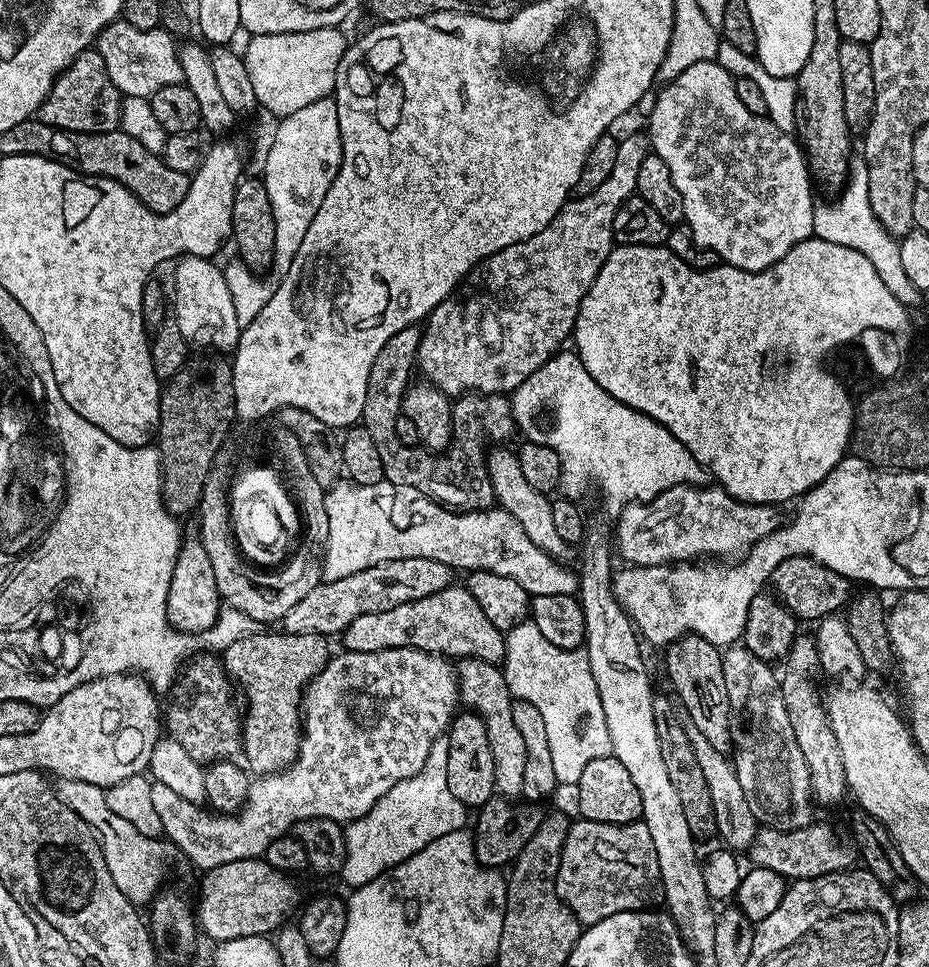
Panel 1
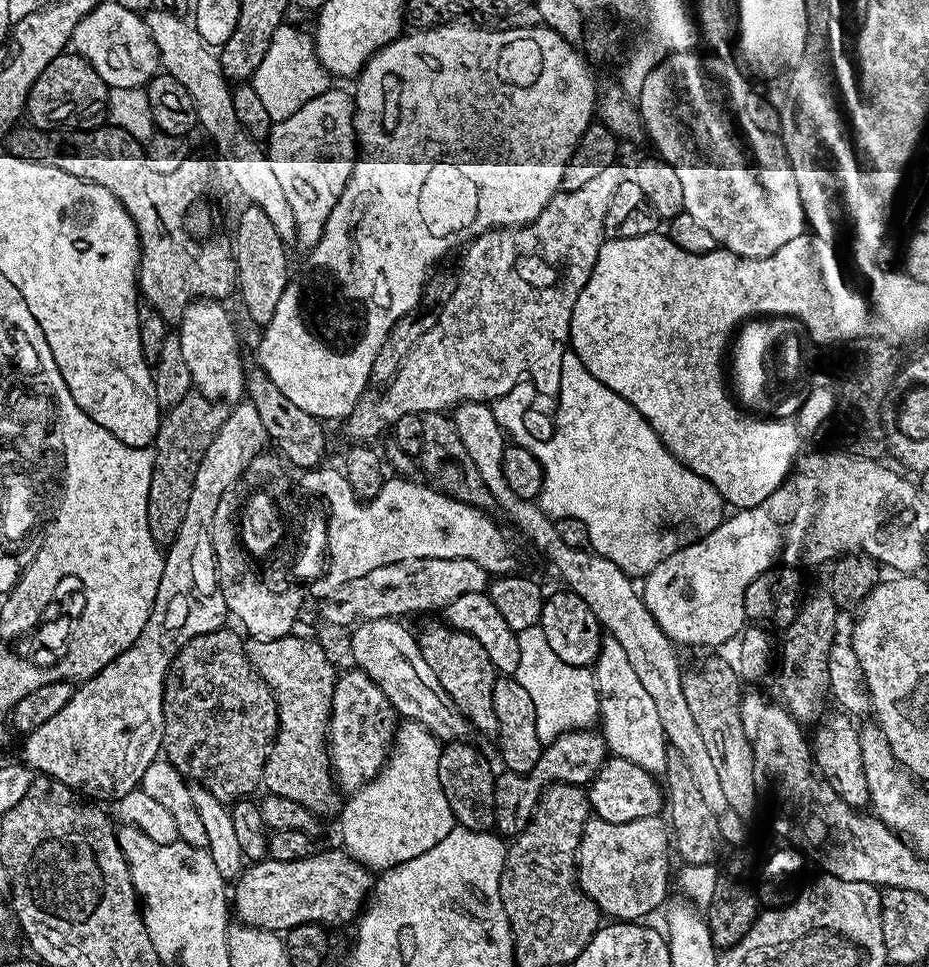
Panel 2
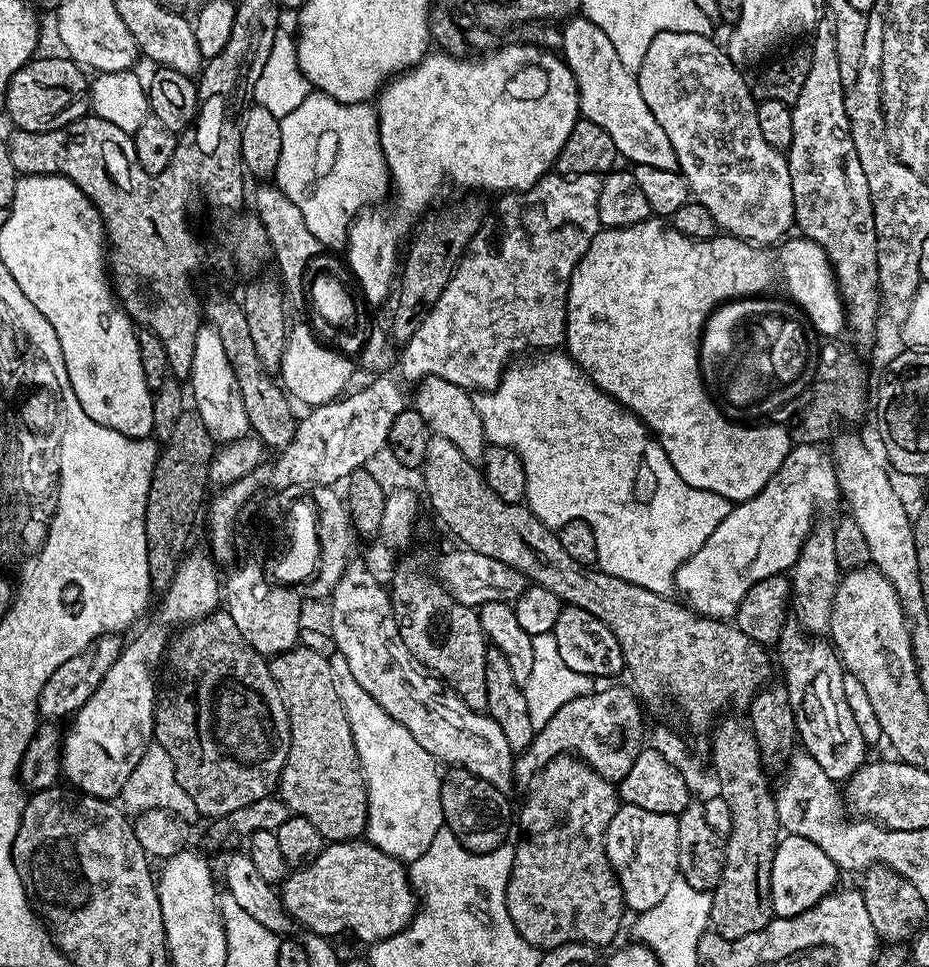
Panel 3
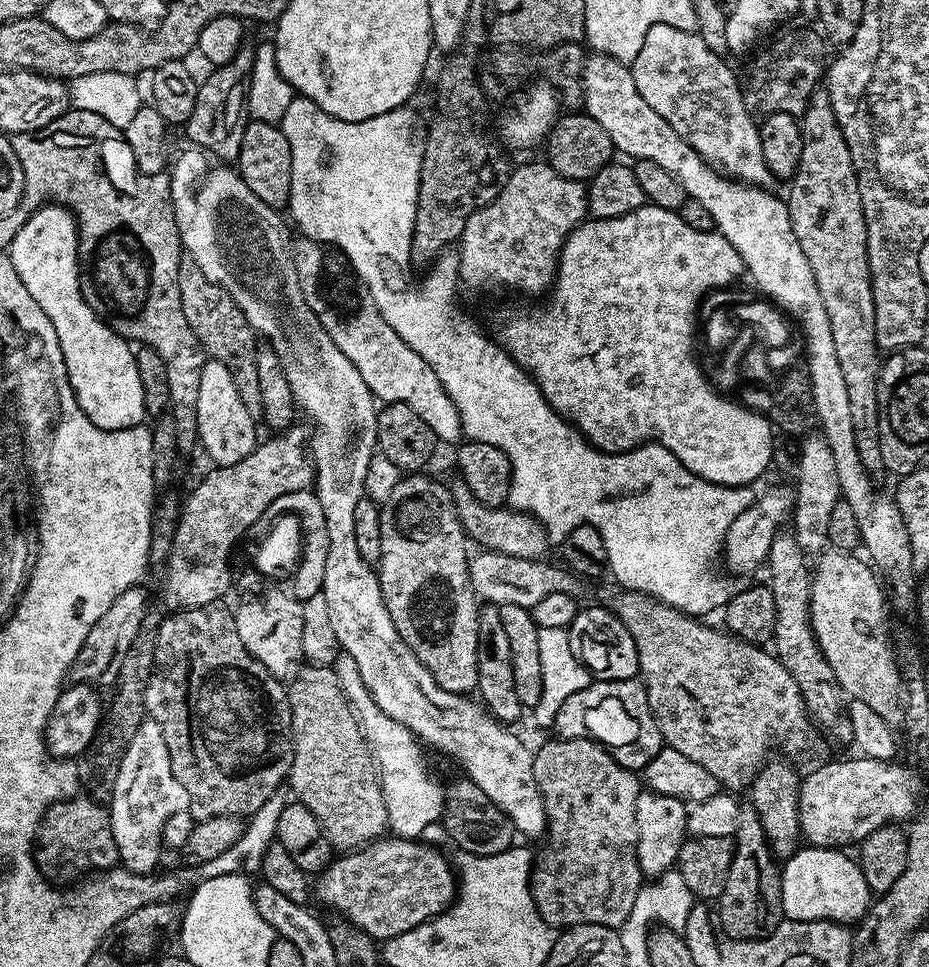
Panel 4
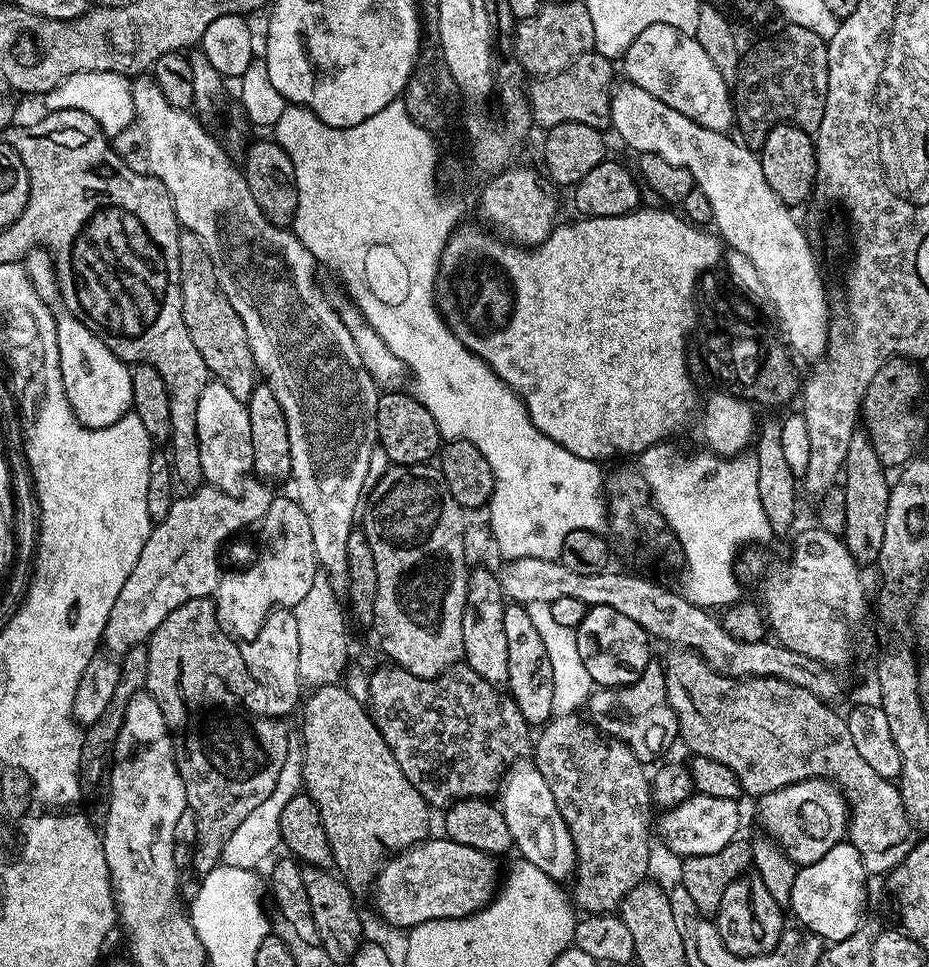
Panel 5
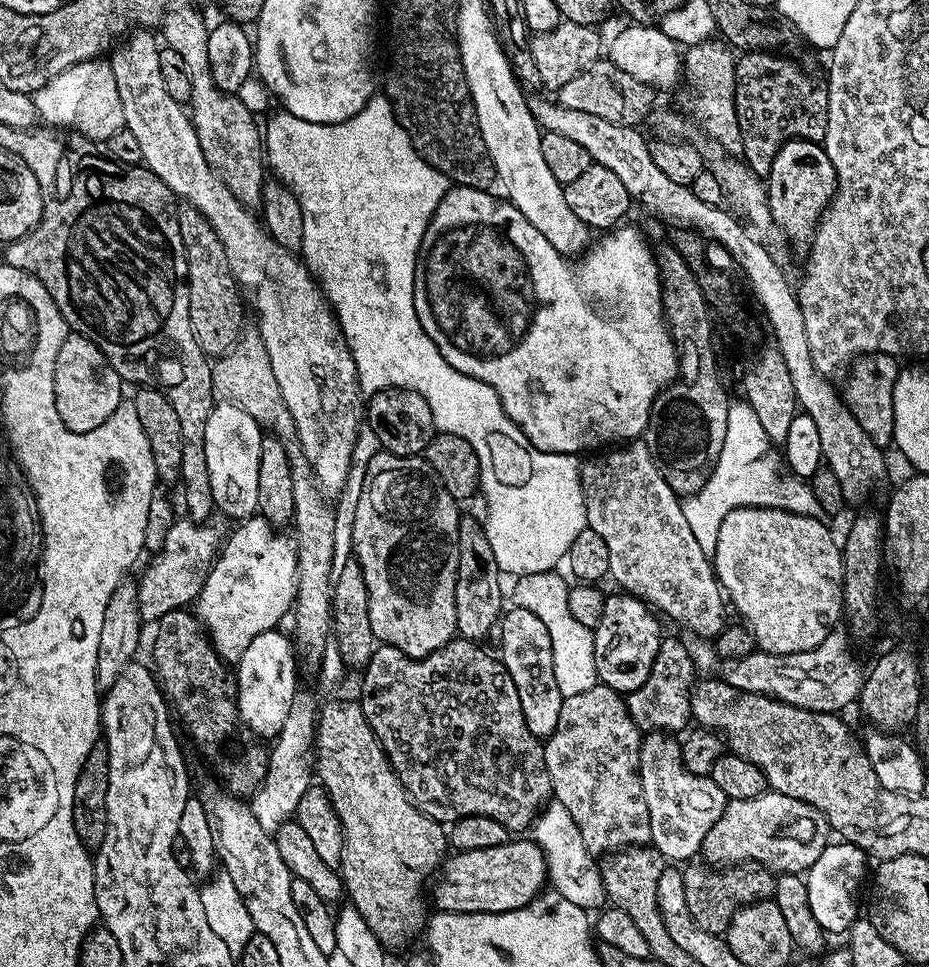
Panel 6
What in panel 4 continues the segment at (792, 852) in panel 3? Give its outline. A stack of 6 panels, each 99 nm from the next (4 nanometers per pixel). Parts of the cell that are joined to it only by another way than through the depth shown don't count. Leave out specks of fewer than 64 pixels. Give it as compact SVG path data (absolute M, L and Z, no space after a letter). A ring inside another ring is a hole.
M800 846L793 856L783 861L780 868L780 904L784 907L784 916L790 920L833 920L835 924L842 924L845 926L855 925L857 922L863 920L865 912L870 907L870 891L868 883L864 877L864 871L861 870L859 863L855 859L848 857L849 853L844 850L837 850L834 848L813 848L811 846Z

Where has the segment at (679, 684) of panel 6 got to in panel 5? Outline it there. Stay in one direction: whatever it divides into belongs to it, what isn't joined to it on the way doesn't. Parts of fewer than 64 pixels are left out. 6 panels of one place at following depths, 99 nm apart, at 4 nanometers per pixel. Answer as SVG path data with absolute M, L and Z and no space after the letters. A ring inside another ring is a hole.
M650 662L633 684L621 684L618 688L597 687L588 698L586 716L603 735L628 744L642 762L659 761L659 756L678 740L680 723L668 701L668 680L664 668L656 662Z

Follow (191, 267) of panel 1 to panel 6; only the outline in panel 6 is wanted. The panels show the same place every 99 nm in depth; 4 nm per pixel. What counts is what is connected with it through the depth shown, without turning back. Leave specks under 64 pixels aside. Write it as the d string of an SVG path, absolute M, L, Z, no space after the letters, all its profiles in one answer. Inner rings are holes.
M223 402L213 407L210 418L206 418L208 427L208 449L206 450L206 466L210 470L210 490L217 509L228 516L233 516L233 521L243 522L249 516L255 516L258 512L258 460L262 454L262 428L256 423L246 410L242 410L233 404Z

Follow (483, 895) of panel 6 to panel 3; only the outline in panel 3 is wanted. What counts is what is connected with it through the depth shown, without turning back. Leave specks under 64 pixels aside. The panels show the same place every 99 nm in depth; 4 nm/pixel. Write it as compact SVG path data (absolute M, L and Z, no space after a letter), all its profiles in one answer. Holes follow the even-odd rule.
M364 838L329 843L322 850L322 854L314 858L314 862L297 867L284 877L279 894L293 921L308 928L306 930L309 933L336 938L339 932L353 932L358 939L365 940L365 945L368 946L398 934L418 911L418 893L408 878L405 861L395 860Z

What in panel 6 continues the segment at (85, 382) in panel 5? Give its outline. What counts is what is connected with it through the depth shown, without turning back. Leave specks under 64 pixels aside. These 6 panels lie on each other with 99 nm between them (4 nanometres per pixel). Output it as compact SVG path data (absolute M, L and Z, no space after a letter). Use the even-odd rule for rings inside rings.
M69 334L66 342L62 342L62 350L58 350L56 369L54 370L54 394L58 406L58 418L75 432L92 432L122 402L120 396L122 378L114 370L112 361L106 359L102 350L94 346L84 336Z

